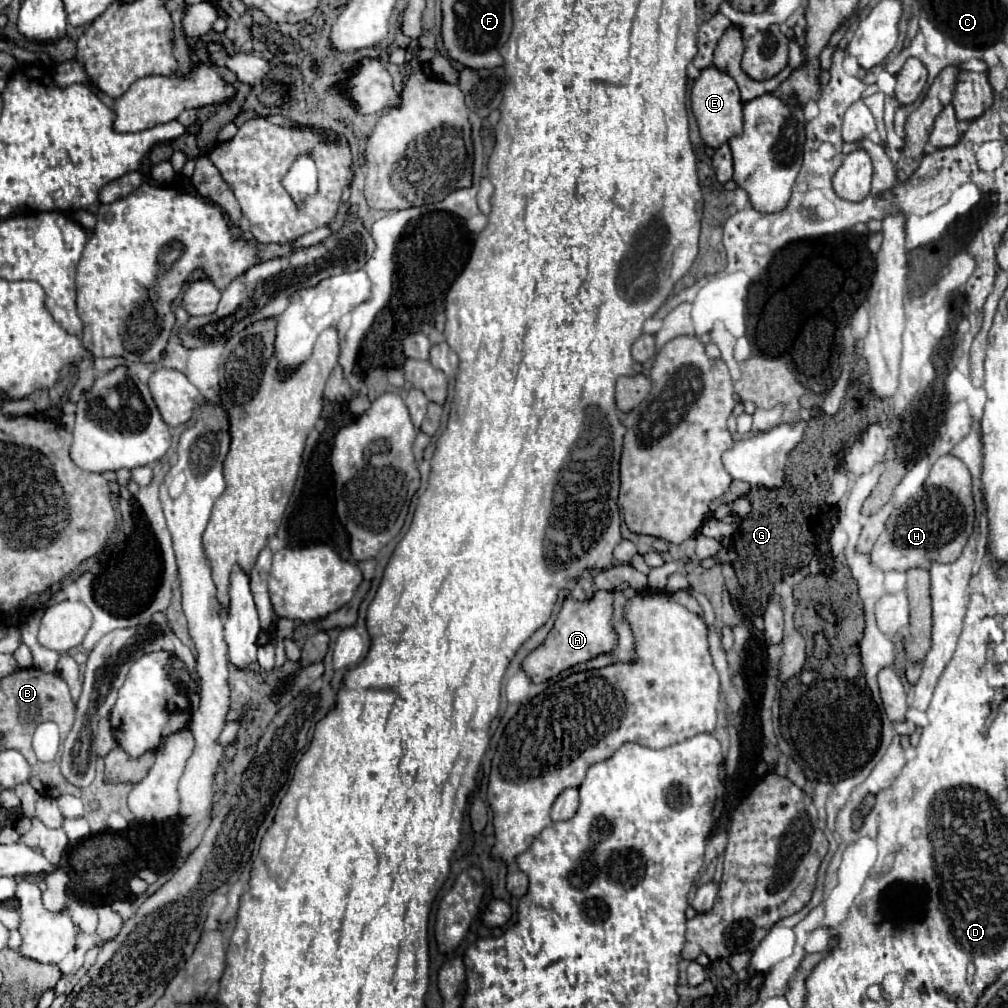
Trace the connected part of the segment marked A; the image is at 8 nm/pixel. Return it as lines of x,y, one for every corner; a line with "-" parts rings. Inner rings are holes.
596,591
596,597
588,601
566,599
546,641
522,661
522,669
532,679
532,683
542,683
578,663
590,661
602,653
610,653
616,647
616,641
618,637
614,633
612,621
612,593

